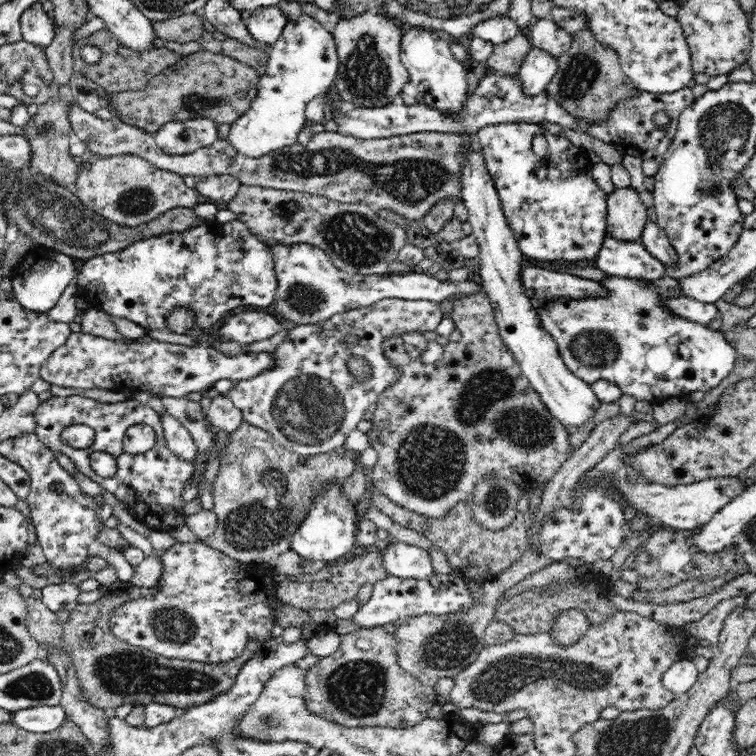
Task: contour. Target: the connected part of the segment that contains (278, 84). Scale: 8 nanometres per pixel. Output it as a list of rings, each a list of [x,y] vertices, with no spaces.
[[[303,13],[287,24],[278,41],[270,47],[268,54],[266,73],[258,81],[256,98],[251,103],[251,108],[236,122],[230,124],[227,137],[232,146],[238,149],[238,153],[251,156],[251,158],[260,158],[269,152],[296,143],[301,128],[308,123],[305,115],[308,102],[319,95],[326,95],[339,72],[339,57],[333,34],[328,32],[320,22]]]

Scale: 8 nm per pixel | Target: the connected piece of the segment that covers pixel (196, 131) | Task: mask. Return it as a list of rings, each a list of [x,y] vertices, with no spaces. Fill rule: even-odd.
[[[210,119],[168,122],[156,130],[154,138],[158,148],[166,154],[192,154],[219,139],[218,124]]]

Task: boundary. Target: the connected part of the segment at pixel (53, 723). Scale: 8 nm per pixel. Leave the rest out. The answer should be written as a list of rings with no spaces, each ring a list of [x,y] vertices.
[[[61,705],[37,706],[13,711],[12,722],[28,732],[47,733],[60,728],[66,719]]]

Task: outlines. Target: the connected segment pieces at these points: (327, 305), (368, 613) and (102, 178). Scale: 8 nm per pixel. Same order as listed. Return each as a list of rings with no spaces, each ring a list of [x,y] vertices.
[[[274,243],[271,247],[276,271],[276,296],[273,304],[278,316],[299,324],[323,323],[336,314],[374,305],[384,298],[404,300],[432,300],[440,305],[448,298],[470,296],[483,292],[481,284],[472,281],[440,281],[436,276],[408,272],[403,274],[386,273],[382,275],[352,274],[335,267],[330,257],[320,248],[309,244],[287,245]]]
[[[434,574],[427,580],[402,579],[388,576],[374,584],[374,591],[368,602],[358,609],[350,619],[360,628],[377,627],[395,620],[405,619],[408,616],[420,614],[452,614],[464,612],[473,606],[472,593],[467,589],[467,580],[459,574]]]
[[[133,154],[94,157],[81,166],[74,185],[83,205],[101,217],[128,227],[150,222],[173,208],[194,207],[199,195],[196,189],[186,186],[182,176],[160,170]]]

